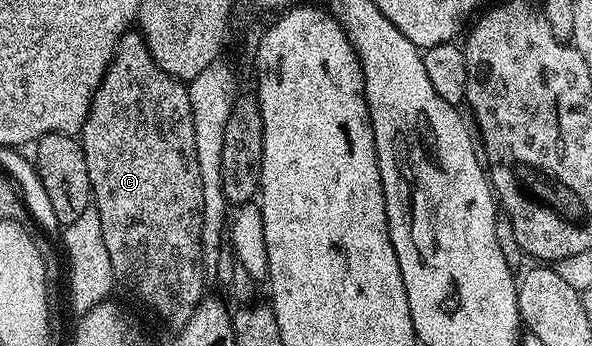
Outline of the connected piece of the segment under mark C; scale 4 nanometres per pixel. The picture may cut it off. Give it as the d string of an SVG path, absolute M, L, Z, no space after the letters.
M139 31L125 32L112 55L110 66L98 86L82 129L92 136L83 145L86 174L90 174L92 199L100 225L106 254L110 254L112 278L129 288L160 320L178 330L205 299L204 245L202 222L202 174L194 142L194 114L188 84L175 80L154 62Z

